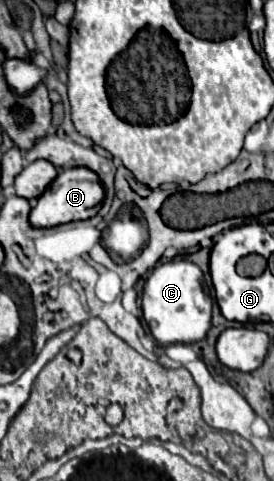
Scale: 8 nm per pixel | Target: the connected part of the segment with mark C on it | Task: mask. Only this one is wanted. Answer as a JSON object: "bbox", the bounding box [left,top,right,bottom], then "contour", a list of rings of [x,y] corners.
{"bbox":[143,259,211,345],"contour":[[[173,259],[159,263],[143,287],[143,317],[151,329],[151,335],[161,345],[171,343],[197,343],[205,339],[211,327],[211,297],[203,289],[203,271],[187,261]]]}

